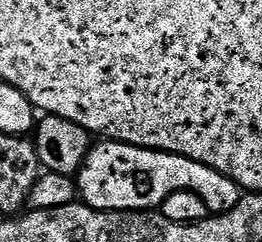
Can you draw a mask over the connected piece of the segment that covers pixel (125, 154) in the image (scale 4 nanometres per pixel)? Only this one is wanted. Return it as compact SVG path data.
M108 139L98 140L90 148L75 180L80 200L104 213L153 211L165 202L169 193L186 189L199 195L199 199L207 203L210 214L216 215L229 213L243 196L243 190L227 179L227 175L215 171L215 167L207 167L183 155L160 153L157 149L144 149Z

